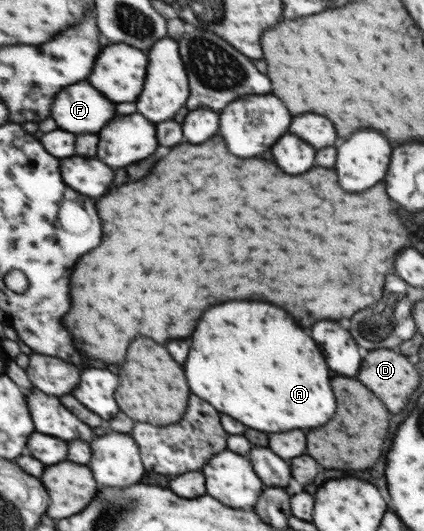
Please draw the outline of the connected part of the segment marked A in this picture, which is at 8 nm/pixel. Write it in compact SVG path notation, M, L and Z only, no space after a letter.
M231 301L207 309L191 335L191 349L183 369L191 393L209 401L217 411L259 431L283 433L291 429L319 427L335 413L335 395L329 385L331 373L325 357L315 341L283 309L269 303Z

